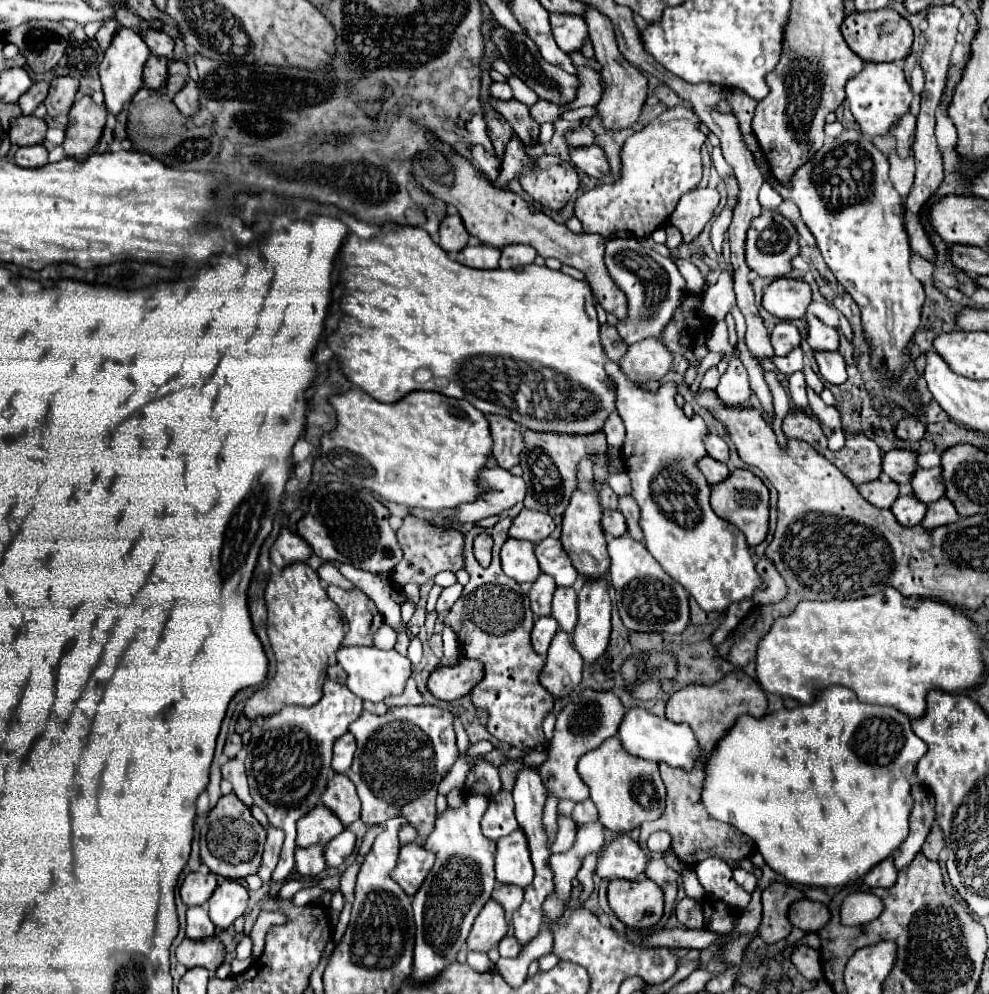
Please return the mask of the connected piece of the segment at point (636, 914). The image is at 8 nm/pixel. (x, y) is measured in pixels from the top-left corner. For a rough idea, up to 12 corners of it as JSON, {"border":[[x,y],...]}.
{"border":[[615,879],[613,913],[633,929],[663,915],[663,891],[649,879]]}

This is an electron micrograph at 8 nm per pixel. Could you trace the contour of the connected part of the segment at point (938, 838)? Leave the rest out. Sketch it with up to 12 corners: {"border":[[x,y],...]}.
{"border":[[935,823],[921,853],[937,861],[945,847],[943,831]]}

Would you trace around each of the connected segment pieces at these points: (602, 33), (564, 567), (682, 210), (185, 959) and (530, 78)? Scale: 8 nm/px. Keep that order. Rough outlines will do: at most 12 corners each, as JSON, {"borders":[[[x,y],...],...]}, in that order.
{"borders":[[[585,7],[601,65],[597,115],[609,131],[637,121],[647,79],[621,55],[613,25]],[[547,537],[535,547],[543,573],[557,587],[577,579],[569,555],[559,539]],[[697,187],[679,199],[671,225],[693,241],[713,217],[719,193]],[[215,935],[197,941],[185,937],[175,957],[187,969],[213,973],[225,959]],[[495,23],[489,37],[541,99],[575,99],[575,75],[547,63],[535,43]]]}

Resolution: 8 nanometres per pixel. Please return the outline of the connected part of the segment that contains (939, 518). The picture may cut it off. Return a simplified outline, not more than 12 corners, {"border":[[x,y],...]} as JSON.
{"border":[[949,499],[927,505],[923,527],[951,525],[959,519]]}

